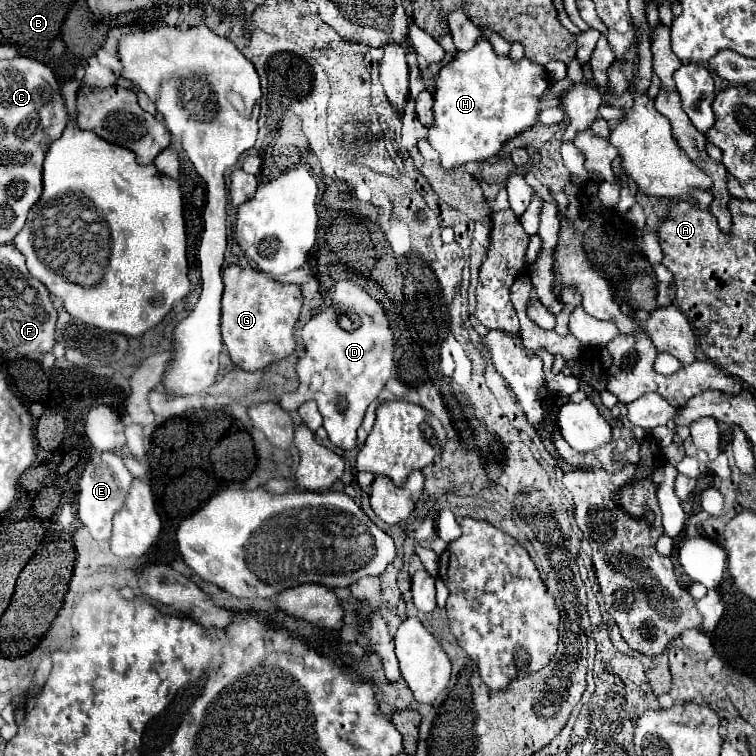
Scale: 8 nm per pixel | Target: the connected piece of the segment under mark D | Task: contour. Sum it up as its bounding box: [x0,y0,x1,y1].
[280,282,394,450]

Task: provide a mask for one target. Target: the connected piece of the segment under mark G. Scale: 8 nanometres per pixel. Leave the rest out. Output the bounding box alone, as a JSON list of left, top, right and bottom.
[222,266,302,372]

